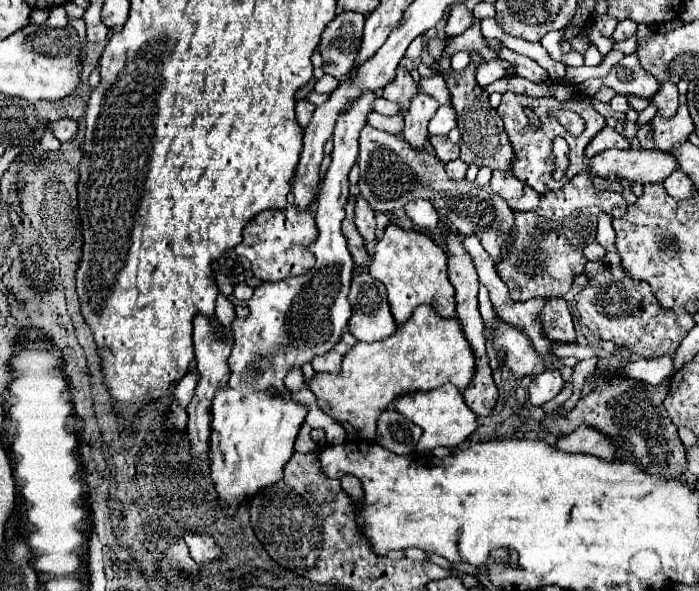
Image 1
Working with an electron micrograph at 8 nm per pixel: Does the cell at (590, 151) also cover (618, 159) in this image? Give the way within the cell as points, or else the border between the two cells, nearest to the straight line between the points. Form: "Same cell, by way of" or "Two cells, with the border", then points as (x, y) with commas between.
Two cells, with the border (589, 160), (591, 158), (594, 158), (597, 154), (602, 154), (603, 152), (605, 152), (605, 150), (610, 150), (611, 148), (629, 149), (630, 147)

